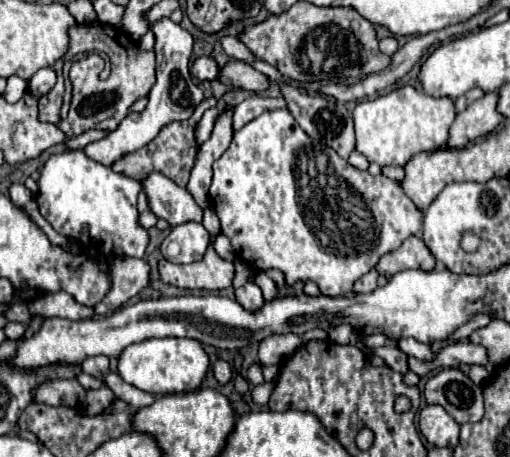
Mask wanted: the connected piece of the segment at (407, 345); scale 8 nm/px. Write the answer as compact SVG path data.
M412 338L398 340L398 348L400 348L402 352L406 352L408 356L418 358L418 360L432 360L432 358L434 358L434 350L432 350L428 344L422 344L422 342L412 340Z

